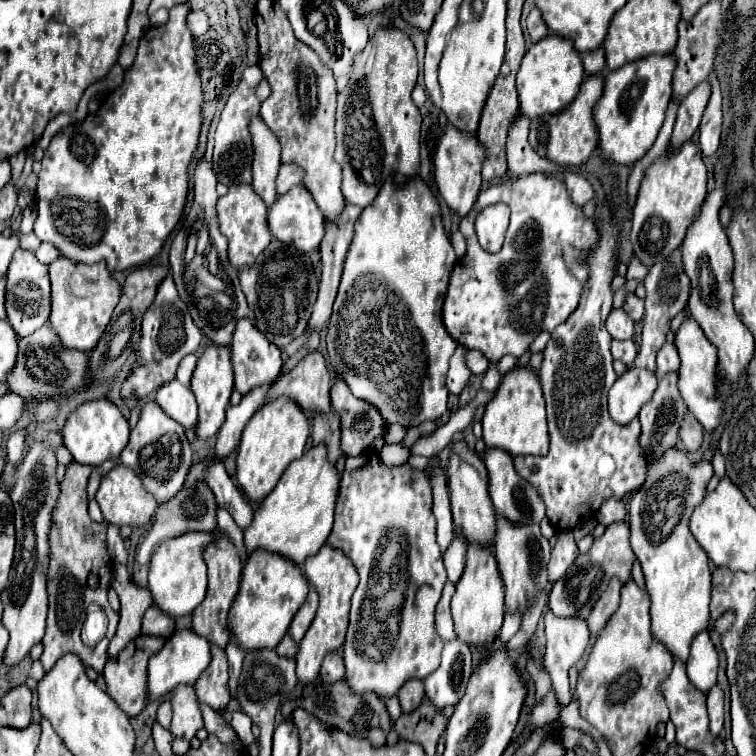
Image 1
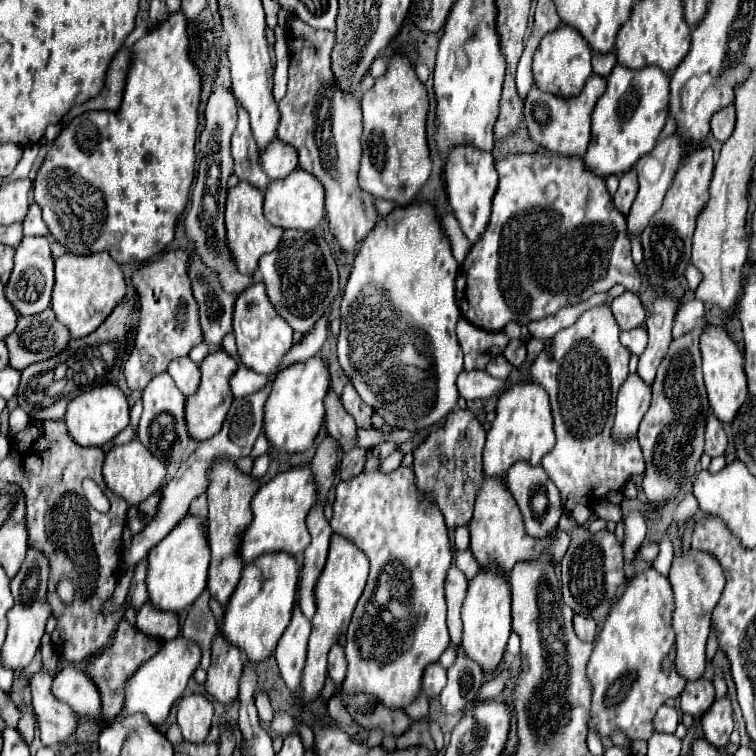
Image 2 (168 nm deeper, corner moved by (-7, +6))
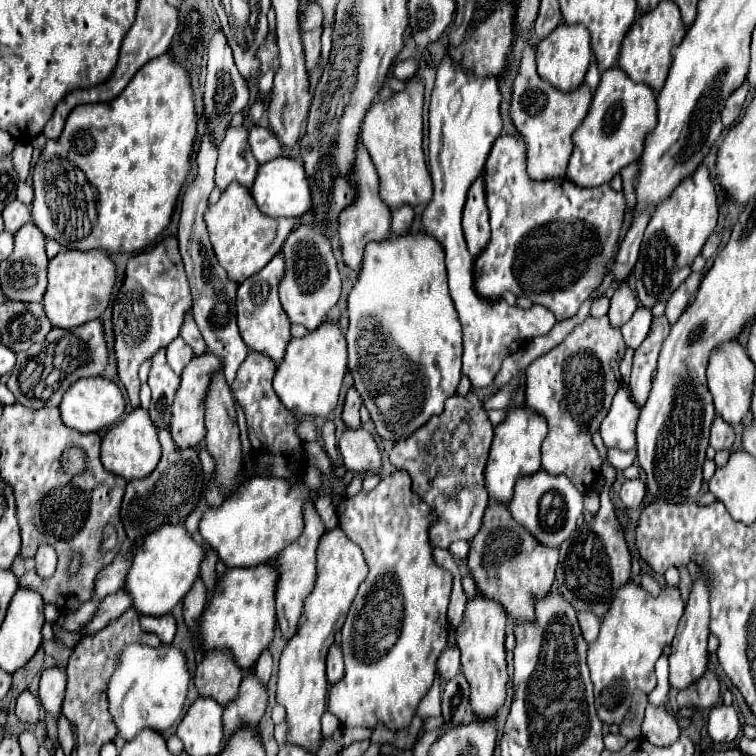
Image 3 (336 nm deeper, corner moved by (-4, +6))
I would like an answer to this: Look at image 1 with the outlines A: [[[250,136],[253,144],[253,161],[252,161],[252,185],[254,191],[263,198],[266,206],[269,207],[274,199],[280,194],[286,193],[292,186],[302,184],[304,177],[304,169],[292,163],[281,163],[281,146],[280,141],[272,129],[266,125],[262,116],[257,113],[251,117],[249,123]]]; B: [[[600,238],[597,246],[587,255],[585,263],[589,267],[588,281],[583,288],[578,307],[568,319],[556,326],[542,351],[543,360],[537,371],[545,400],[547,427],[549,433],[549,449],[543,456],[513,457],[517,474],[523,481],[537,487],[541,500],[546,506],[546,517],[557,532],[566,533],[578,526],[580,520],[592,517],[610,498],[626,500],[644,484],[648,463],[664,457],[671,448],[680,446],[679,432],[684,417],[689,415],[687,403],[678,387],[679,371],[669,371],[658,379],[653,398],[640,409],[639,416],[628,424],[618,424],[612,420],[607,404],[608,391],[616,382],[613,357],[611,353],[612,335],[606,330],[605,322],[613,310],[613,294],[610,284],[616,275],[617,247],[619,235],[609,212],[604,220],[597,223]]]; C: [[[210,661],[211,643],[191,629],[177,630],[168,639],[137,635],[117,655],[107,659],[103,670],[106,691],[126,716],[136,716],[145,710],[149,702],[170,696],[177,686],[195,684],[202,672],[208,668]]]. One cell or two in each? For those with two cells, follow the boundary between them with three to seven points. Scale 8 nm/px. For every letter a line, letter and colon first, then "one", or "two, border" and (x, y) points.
A: two, border (281, 163), (276, 170), (275, 178), (275, 189), (278, 194)
B: two, border (638, 417), (640, 425), (638, 443), (641, 454), (648, 462)
C: two, border (166, 639), (160, 649), (147, 661), (145, 690), (149, 701)

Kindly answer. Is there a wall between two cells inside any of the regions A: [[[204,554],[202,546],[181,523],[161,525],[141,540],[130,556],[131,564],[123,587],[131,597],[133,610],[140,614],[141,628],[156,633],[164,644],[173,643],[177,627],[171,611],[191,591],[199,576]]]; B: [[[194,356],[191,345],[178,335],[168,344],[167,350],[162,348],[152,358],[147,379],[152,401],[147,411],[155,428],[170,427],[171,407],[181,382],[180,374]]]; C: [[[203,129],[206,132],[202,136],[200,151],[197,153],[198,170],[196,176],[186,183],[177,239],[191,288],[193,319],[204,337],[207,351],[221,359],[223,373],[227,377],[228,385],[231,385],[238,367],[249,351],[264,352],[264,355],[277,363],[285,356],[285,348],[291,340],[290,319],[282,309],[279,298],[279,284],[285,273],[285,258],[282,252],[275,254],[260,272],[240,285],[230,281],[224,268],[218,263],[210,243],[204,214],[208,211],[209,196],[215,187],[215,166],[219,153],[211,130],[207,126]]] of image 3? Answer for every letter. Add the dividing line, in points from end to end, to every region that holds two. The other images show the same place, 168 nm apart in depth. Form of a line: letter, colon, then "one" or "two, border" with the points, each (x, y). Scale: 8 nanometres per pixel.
A: two, border (170, 613), (155, 615), (140, 615)
B: two, border (167, 350), (165, 352), (167, 363), (179, 374)
C: two, border (239, 285), (235, 298), (236, 322), (241, 338), (249, 350)

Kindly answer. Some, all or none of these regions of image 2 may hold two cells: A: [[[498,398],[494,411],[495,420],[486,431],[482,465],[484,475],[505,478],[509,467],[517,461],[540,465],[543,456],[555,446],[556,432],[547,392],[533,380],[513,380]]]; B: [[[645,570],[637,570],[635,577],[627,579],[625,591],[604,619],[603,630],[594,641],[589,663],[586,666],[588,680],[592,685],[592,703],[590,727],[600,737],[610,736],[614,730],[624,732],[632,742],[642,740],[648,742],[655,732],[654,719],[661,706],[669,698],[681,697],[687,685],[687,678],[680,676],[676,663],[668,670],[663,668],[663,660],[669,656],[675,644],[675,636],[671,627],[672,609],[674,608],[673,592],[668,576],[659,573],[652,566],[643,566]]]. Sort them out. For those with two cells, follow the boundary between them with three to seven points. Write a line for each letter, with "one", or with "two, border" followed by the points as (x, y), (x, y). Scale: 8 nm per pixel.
A: one
B: one

